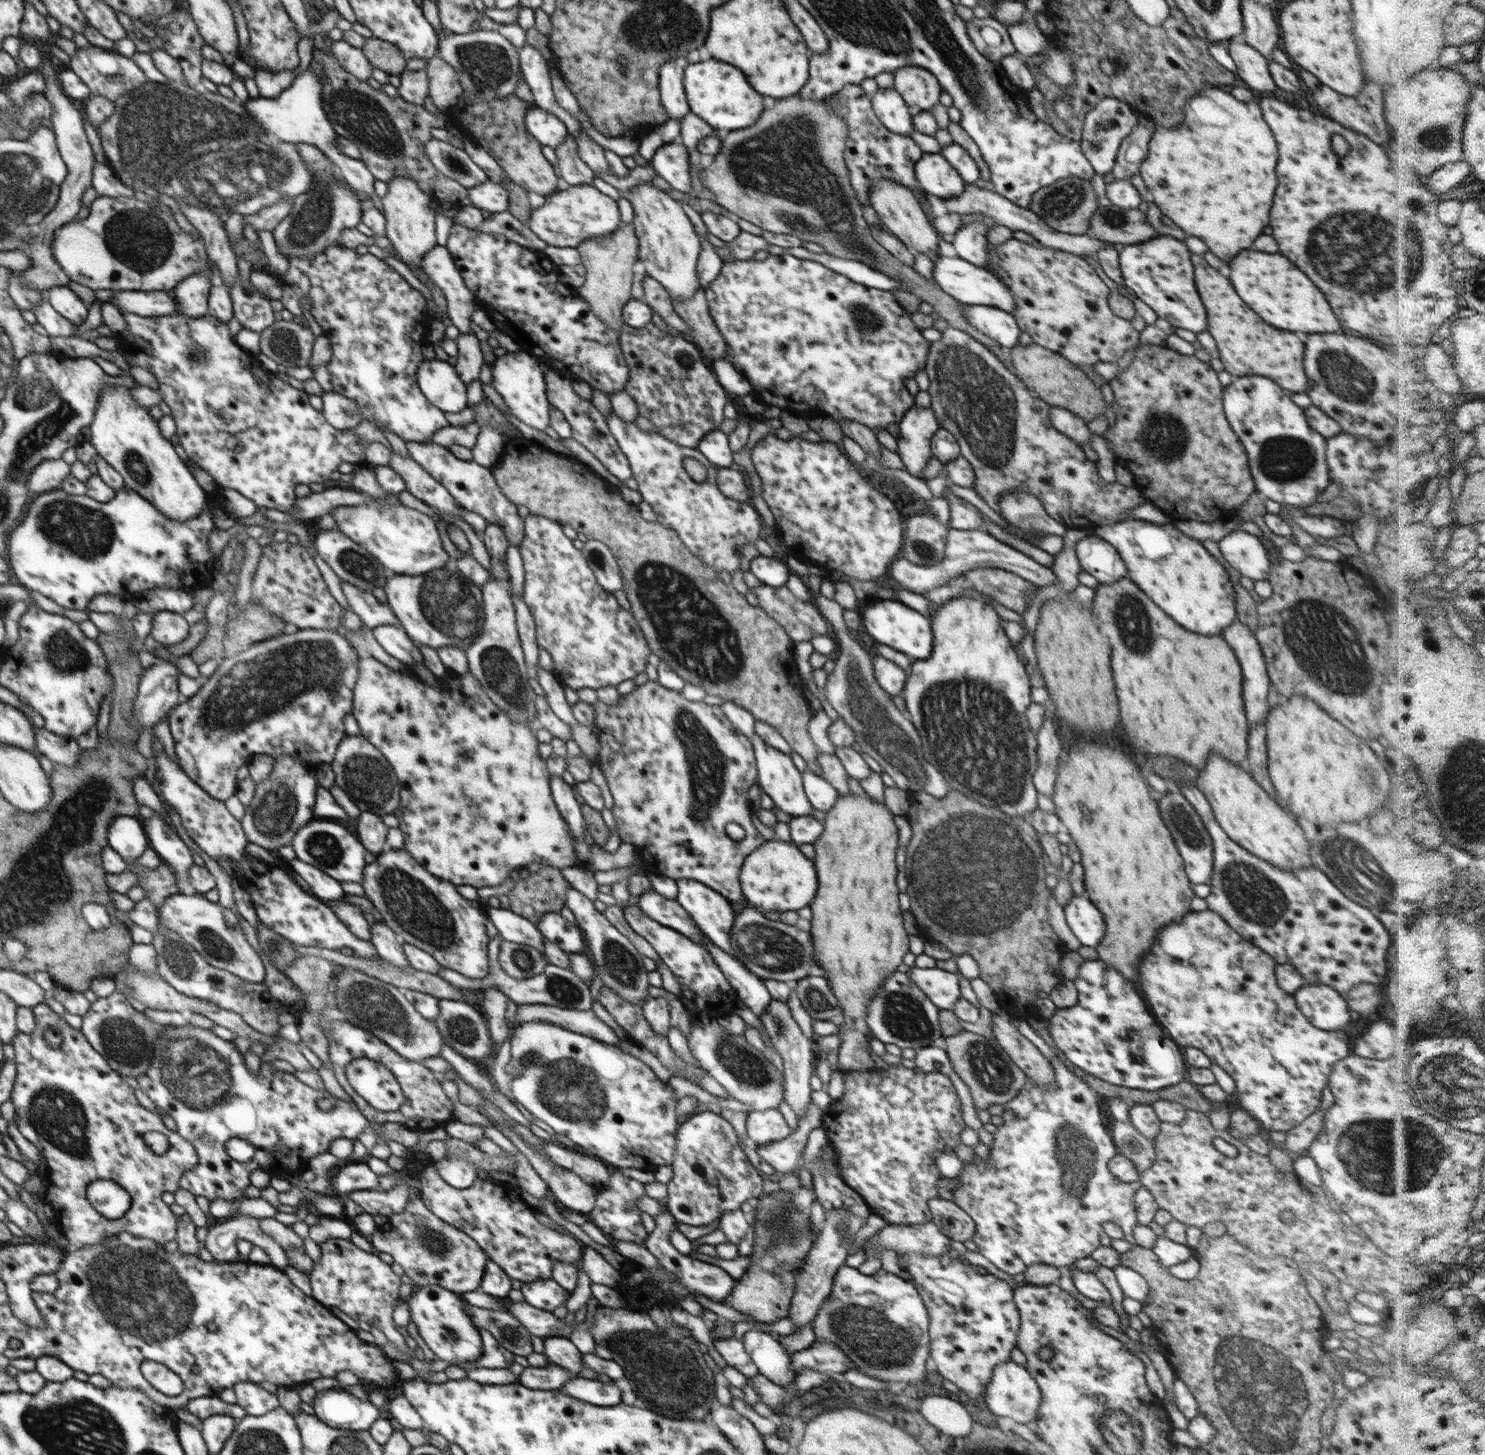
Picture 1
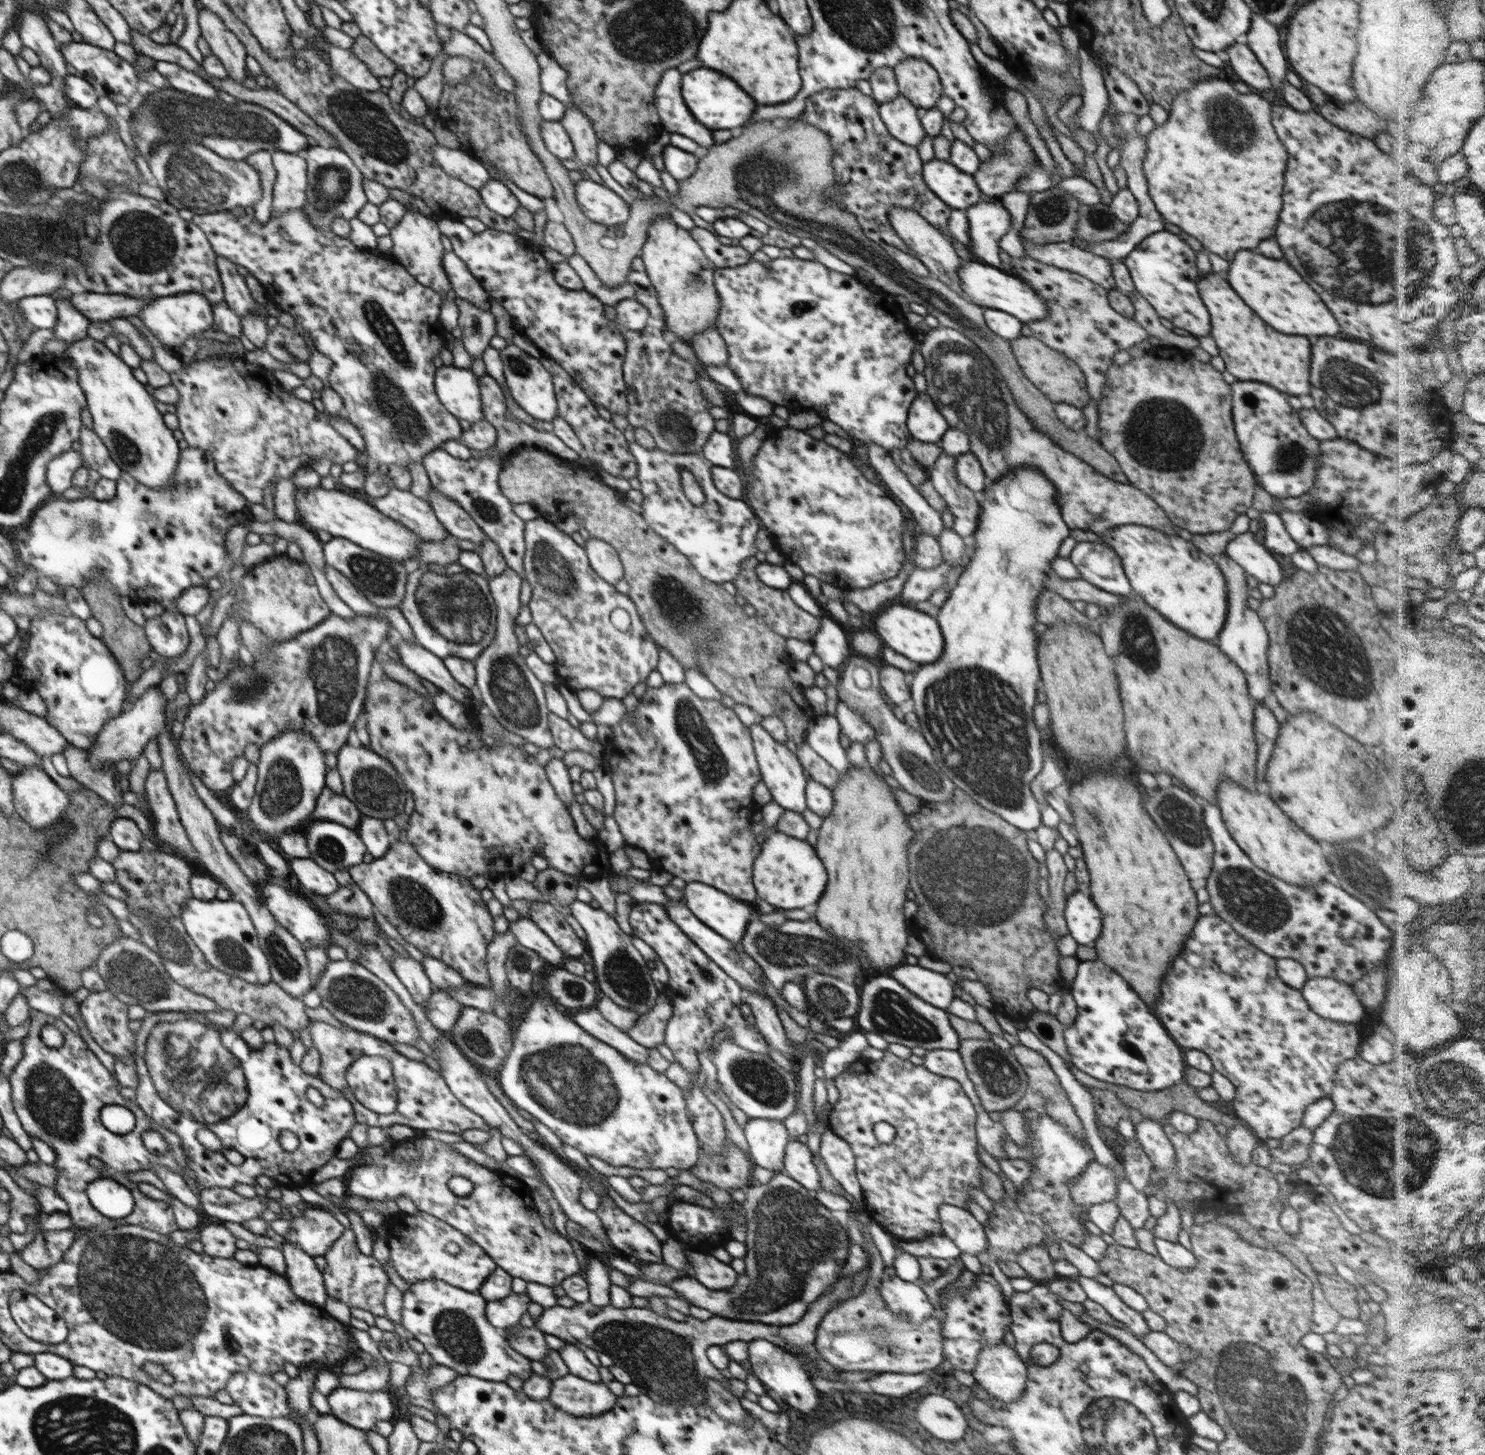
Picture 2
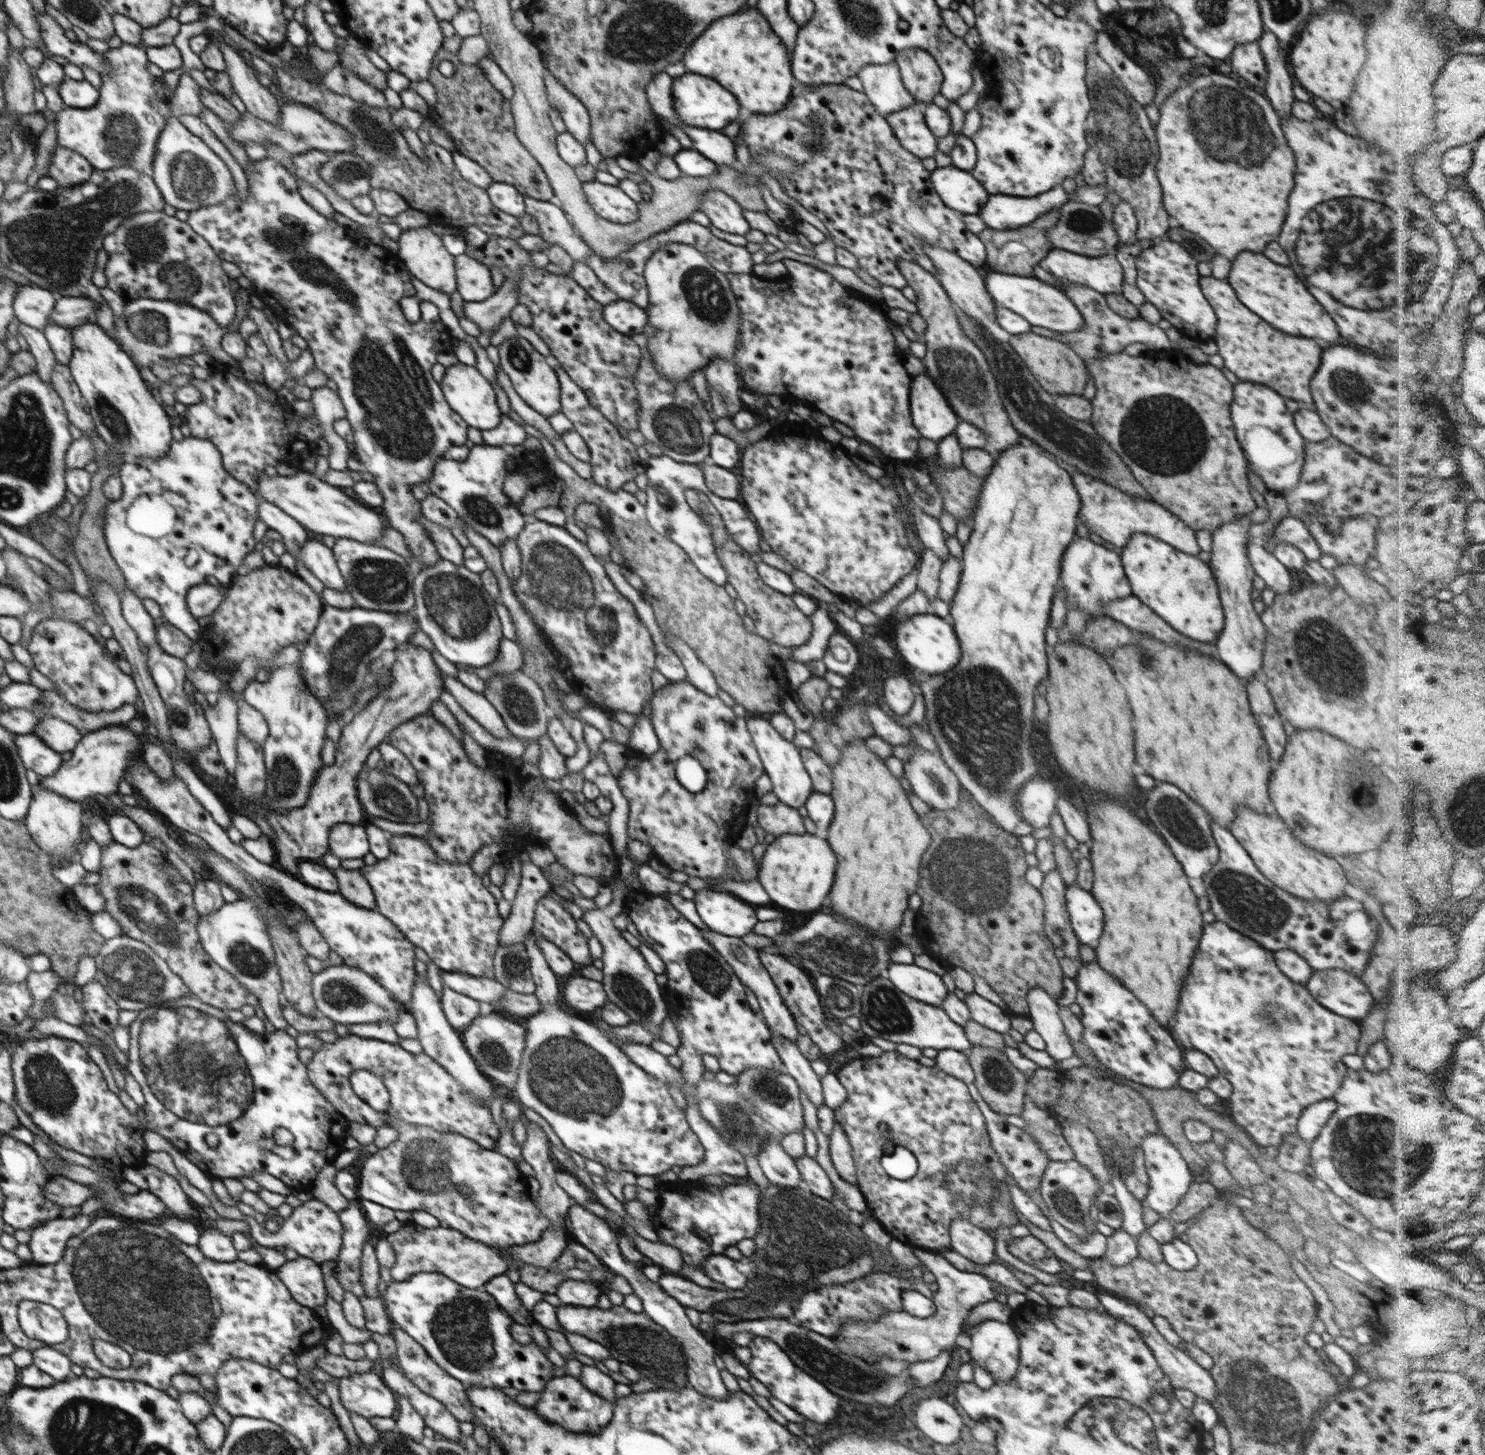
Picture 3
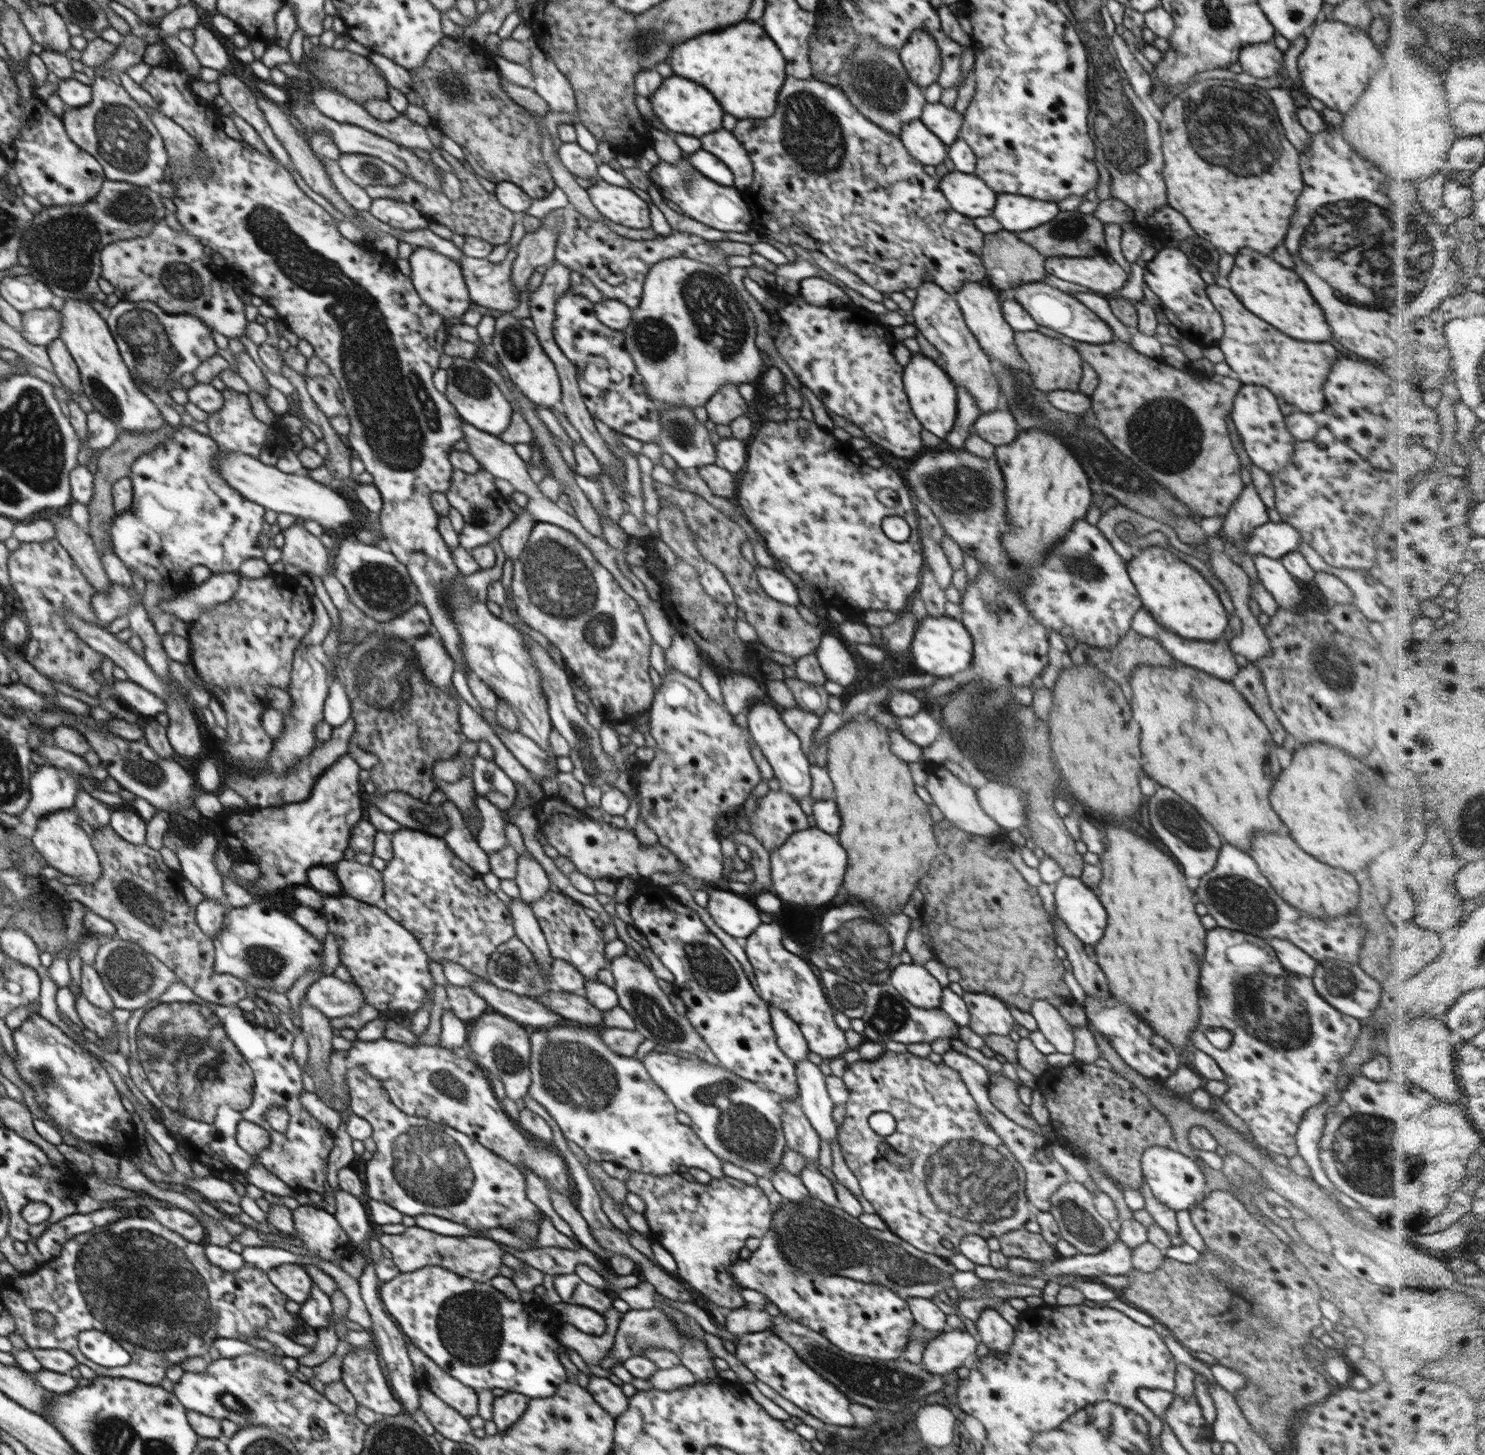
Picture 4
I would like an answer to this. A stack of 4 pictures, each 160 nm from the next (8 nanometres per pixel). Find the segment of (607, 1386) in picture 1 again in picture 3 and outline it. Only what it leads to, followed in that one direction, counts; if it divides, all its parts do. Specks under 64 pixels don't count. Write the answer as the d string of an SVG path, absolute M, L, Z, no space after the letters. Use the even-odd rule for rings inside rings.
M571 1375L553 1376L540 1393L540 1400L533 1406L535 1411L547 1420L570 1432L580 1434L598 1434L613 1417L614 1403L602 1398L592 1390L588 1390L579 1379Z

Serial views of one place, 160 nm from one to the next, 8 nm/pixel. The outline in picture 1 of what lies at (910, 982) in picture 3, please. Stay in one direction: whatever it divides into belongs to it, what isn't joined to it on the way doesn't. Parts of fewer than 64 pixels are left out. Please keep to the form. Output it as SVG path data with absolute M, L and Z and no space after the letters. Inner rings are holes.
M912 967L907 975L939 1010L953 1010L954 1005L961 999L956 973L938 967Z

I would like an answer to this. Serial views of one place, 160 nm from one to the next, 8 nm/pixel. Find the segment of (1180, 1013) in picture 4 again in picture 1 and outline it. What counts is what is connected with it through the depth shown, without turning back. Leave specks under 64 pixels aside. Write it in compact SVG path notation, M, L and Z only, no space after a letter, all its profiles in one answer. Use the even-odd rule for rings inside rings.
M1084 742L1086 746L1076 746L1072 748L1066 758L1062 756L1060 760L1060 768L1058 768L1058 778L1056 778L1056 790L1053 792L1052 800L1056 805L1055 815L1063 823L1063 829L1065 829L1071 836L1073 842L1078 847L1081 854L1081 865L1084 867L1084 884L1085 890L1090 894L1089 899L1098 906L1098 910L1104 914L1104 920L1106 920L1106 938L1104 942L1099 944L1095 949L1099 954L1099 959L1114 966L1126 980L1136 980L1139 978L1138 970L1140 970L1140 962L1142 958L1150 952L1150 946L1154 944L1156 940L1156 928L1160 932L1162 926L1170 924L1170 922L1180 922L1184 918L1184 914L1190 912L1190 902L1194 898L1194 892L1190 890L1190 882L1186 878L1186 872L1184 872L1184 862L1174 846L1174 840L1170 836L1170 832L1166 830L1162 818L1160 818L1160 810L1156 806L1156 800L1150 796L1150 788L1148 784L1144 782L1144 778L1138 774L1138 766L1132 762L1132 760L1126 760L1124 754L1118 754L1116 748L1108 748L1108 746L1100 746L1100 744L1088 744Z

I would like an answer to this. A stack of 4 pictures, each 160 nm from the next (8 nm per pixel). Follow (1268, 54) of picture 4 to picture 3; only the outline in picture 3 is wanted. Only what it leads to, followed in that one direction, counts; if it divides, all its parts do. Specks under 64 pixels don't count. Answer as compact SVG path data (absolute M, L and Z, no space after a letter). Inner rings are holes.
M1257 41L1236 45L1230 57L1227 69L1238 73L1238 76L1250 83L1251 87L1264 88L1268 79L1268 70L1264 55L1260 52Z

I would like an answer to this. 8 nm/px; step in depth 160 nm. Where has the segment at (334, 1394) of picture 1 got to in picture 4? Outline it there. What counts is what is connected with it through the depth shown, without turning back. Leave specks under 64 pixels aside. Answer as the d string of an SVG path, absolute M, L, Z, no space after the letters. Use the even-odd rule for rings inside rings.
M363 1346L348 1353L341 1365L341 1381L358 1405L386 1416L396 1416L404 1412L403 1404L392 1395L378 1363L377 1353L376 1348Z

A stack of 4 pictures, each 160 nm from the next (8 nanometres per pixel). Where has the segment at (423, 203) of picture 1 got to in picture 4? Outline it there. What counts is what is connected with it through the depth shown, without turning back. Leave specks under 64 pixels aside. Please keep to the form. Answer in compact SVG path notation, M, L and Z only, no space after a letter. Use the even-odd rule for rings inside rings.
M414 247L404 266L419 297L434 311L446 318L460 318L469 309L471 298L458 260L452 260L436 250Z

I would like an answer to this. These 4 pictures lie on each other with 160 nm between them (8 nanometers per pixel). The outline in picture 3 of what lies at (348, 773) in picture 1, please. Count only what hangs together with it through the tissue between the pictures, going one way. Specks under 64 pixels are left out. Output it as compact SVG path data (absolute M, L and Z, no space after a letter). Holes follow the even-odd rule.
M380 767L366 771L362 769L357 776L358 796L363 811L377 818L403 824L418 823L418 801L411 787L392 775L380 772Z

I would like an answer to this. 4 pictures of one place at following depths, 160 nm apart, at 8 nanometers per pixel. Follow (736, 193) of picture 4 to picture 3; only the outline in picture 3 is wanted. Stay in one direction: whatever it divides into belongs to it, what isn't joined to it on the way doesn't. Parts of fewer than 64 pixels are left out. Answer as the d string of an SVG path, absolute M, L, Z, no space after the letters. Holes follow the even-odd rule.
M710 190L704 194L699 211L708 216L712 226L724 232L744 236L751 229L742 213L742 206L720 190Z

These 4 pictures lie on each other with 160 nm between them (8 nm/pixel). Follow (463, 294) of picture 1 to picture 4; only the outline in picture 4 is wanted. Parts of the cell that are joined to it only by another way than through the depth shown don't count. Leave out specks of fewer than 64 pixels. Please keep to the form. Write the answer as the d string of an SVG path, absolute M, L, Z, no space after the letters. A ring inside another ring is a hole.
M512 248L500 263L463 255L458 263L469 290L471 302L490 310L511 312L519 304L519 290L510 281L517 251Z

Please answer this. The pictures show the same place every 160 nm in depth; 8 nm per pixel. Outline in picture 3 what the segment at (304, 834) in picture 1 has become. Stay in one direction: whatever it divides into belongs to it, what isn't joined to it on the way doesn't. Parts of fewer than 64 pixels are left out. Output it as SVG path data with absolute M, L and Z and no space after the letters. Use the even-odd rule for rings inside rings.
M338 824L329 834L329 852L339 860L364 858L371 852L365 826L360 824Z

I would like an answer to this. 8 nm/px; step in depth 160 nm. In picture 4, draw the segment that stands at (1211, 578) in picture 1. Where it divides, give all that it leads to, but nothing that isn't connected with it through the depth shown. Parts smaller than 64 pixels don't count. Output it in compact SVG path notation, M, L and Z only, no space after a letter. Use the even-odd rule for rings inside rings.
M1150 546L1135 552L1134 558L1127 564L1127 572L1143 608L1168 632L1186 640L1216 641L1222 638L1229 627L1229 614L1221 604L1215 588L1194 568L1168 550Z

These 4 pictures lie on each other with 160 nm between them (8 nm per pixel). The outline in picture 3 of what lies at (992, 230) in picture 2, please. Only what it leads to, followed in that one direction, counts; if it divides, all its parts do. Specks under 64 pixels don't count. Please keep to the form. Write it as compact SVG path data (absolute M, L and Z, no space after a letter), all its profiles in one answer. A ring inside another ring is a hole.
M1062 185L1034 197L990 195L978 215L988 228L1014 230L1034 222L1068 200Z

